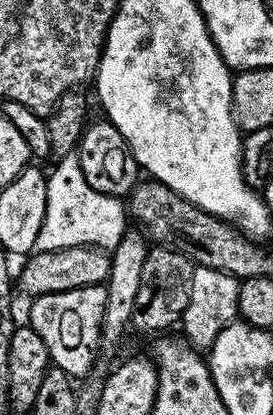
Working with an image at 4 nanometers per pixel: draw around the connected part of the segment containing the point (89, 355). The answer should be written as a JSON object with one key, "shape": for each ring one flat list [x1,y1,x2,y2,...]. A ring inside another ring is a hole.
{"shape":[[103,286,80,287,72,291,49,293,43,297,33,298,29,302,29,328,44,339,44,347,48,347,51,362,63,369,74,379,82,379,94,365,94,352,102,341,102,316,106,306,106,290]]}

